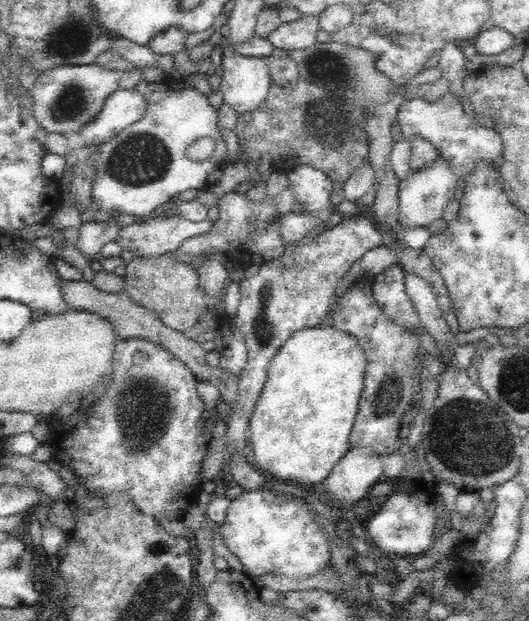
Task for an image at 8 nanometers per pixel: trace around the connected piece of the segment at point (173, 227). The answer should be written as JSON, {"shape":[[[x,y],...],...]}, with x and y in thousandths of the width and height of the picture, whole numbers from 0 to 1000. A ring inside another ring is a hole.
{"shape":[[[302,346],[267,359],[250,359],[229,366],[223,372],[219,390],[229,395],[231,403],[250,404],[251,414],[299,414],[299,411],[333,406],[348,385],[397,372],[401,361],[403,357],[397,357],[395,351],[382,353],[382,356],[355,356],[342,346],[319,349]]]}

